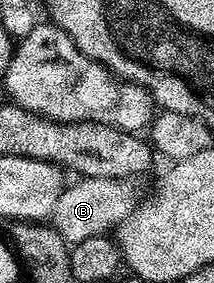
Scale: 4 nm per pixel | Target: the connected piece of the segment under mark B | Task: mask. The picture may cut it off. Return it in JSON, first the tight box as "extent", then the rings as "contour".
{"extent":[50,177,135,247],"contour":[[[83,177],[76,185],[68,184],[57,199],[57,207],[51,212],[50,224],[71,247],[80,244],[83,239],[110,234],[135,210],[135,183],[129,177]]]}

